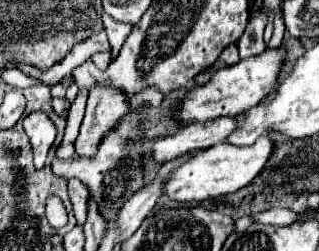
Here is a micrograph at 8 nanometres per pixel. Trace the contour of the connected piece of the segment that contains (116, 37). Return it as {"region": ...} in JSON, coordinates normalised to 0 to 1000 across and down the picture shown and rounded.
{"region":[[[320,64],[320,88],[326,88],[326,120],[339,135],[339,159],[345,159],[345,183],[351,183],[351,231],[370,223],[395,143],[408,135],[414,120],[414,96],[382,96],[370,80],[351,80],[351,64]]]}

